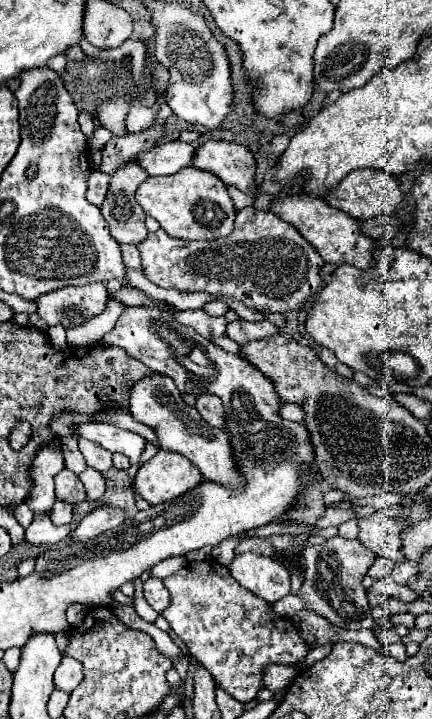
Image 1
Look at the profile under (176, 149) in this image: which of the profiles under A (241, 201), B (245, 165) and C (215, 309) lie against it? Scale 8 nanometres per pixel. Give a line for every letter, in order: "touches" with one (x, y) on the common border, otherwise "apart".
A: apart
B: touches (194, 155)
C: apart

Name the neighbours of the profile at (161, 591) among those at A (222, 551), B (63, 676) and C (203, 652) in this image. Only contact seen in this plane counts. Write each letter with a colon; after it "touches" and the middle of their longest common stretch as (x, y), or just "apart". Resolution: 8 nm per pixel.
A: apart
B: apart
C: touches (170, 595)

